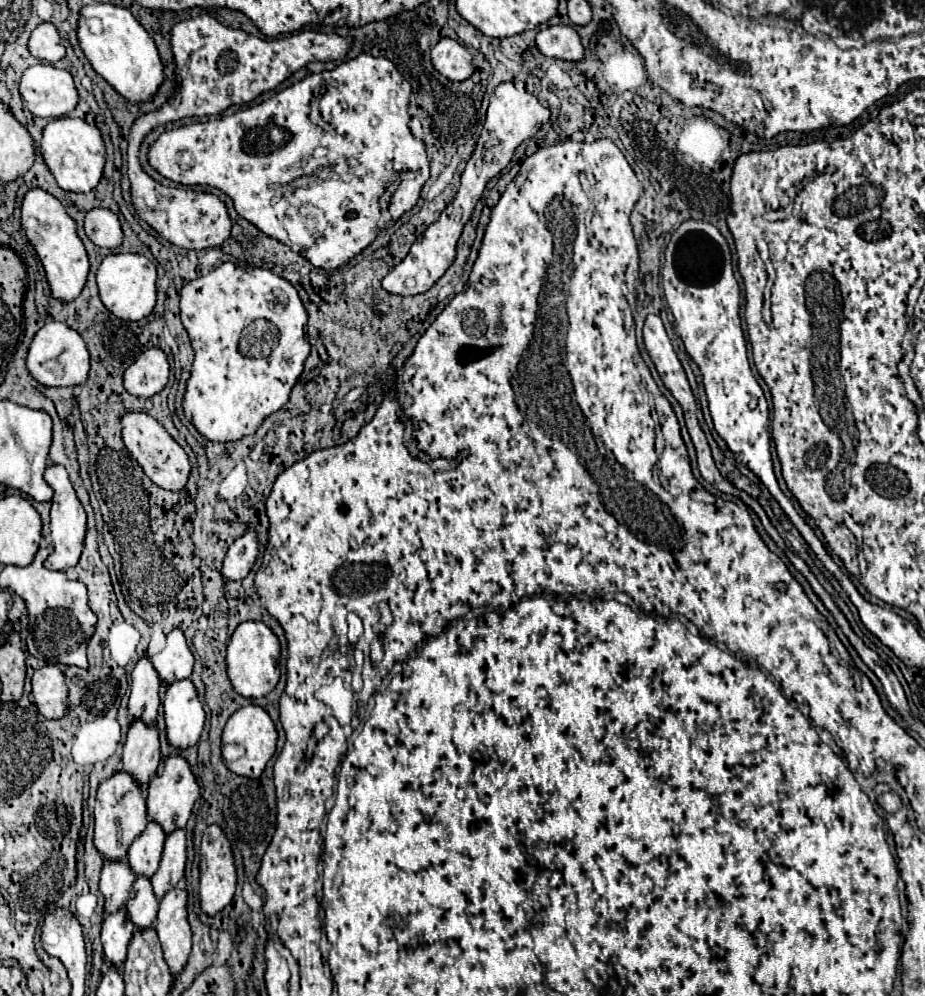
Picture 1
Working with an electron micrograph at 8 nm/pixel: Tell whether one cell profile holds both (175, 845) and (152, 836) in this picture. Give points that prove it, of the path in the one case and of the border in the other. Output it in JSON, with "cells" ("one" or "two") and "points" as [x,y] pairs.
{"cells":"two","points":[[150,878],[158,871],[158,868],[160,867],[164,844],[166,841],[166,836],[168,834]]}

